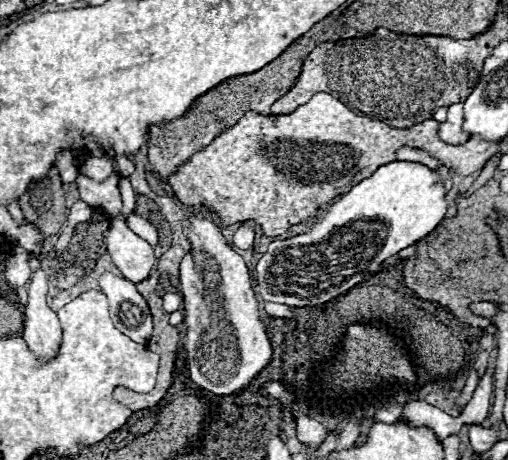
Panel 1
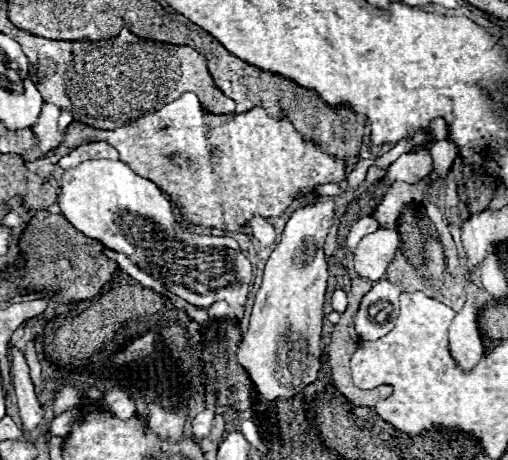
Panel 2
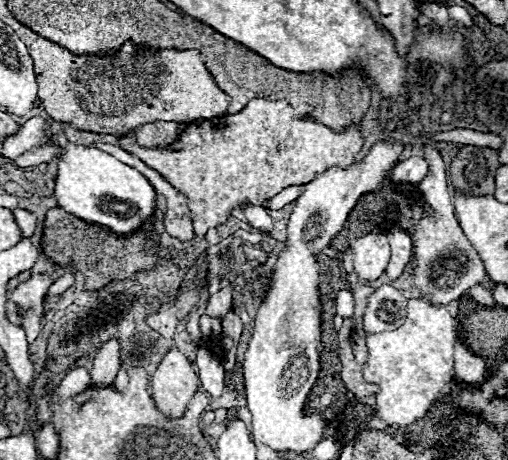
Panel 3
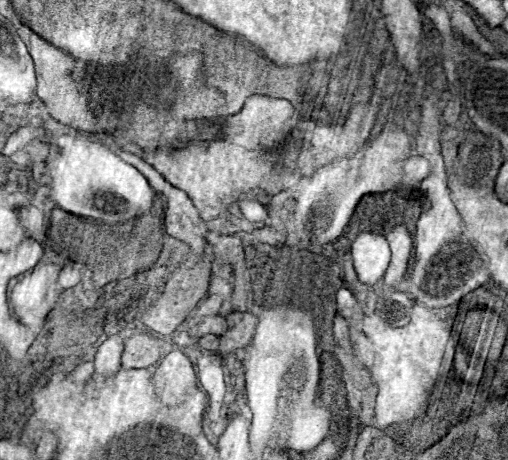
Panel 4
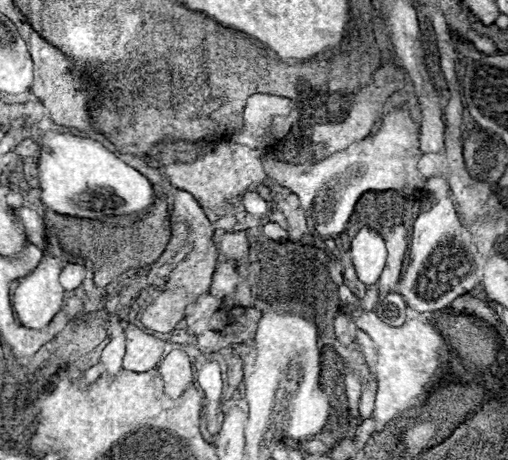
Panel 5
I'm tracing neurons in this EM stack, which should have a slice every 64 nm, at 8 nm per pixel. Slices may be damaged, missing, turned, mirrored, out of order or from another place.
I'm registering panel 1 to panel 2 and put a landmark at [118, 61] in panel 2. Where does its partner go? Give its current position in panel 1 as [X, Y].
[389, 61]

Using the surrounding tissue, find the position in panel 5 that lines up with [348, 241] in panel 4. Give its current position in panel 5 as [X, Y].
[348, 238]

